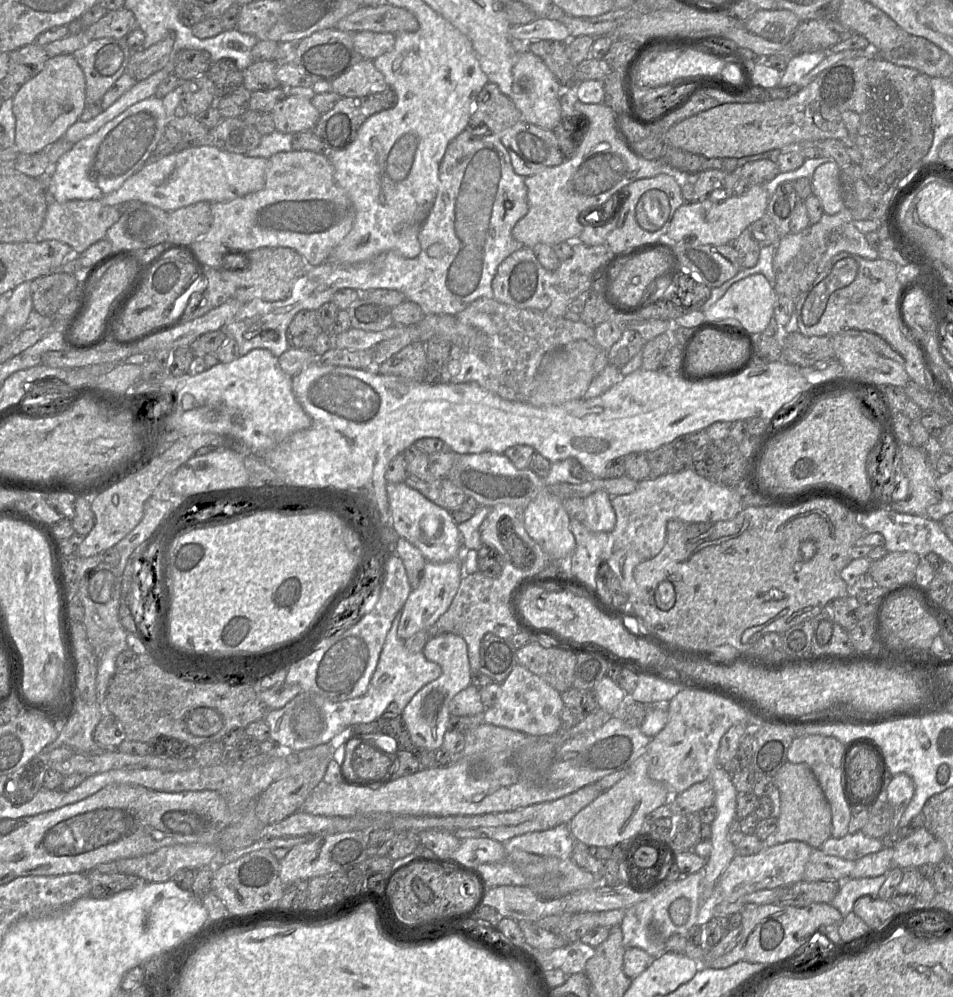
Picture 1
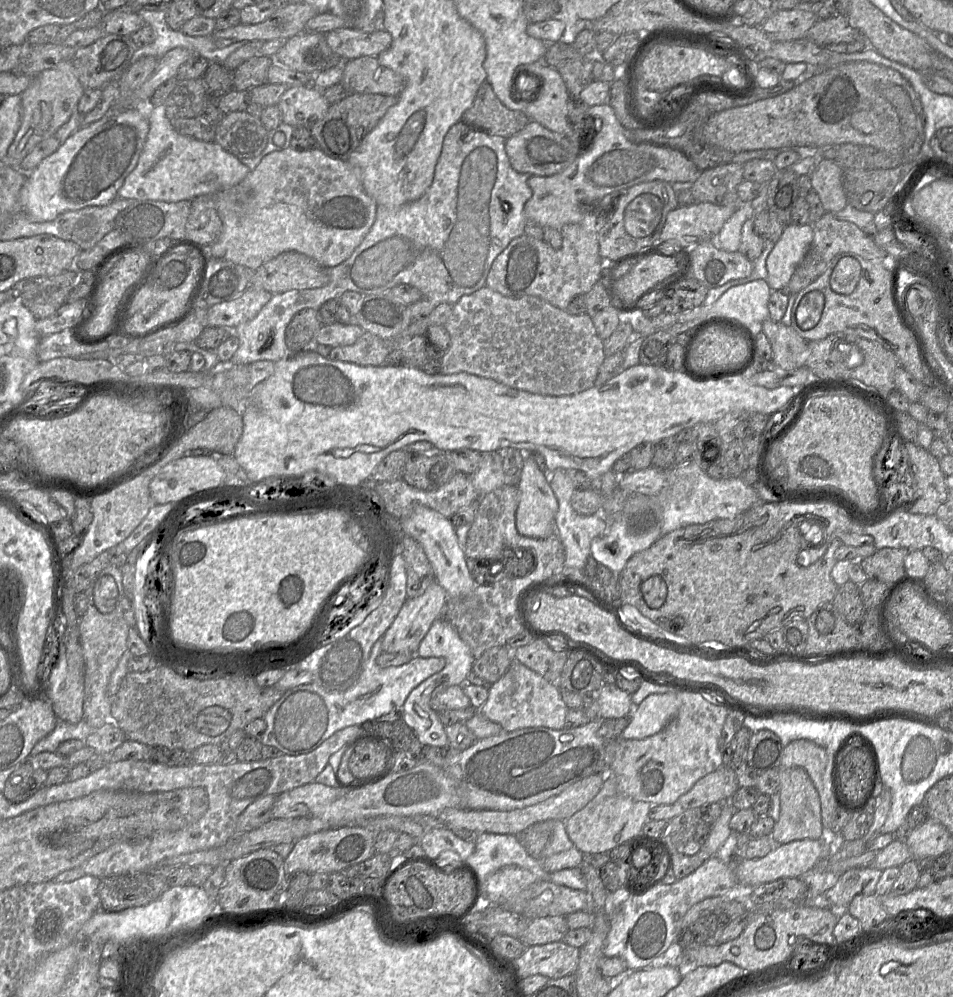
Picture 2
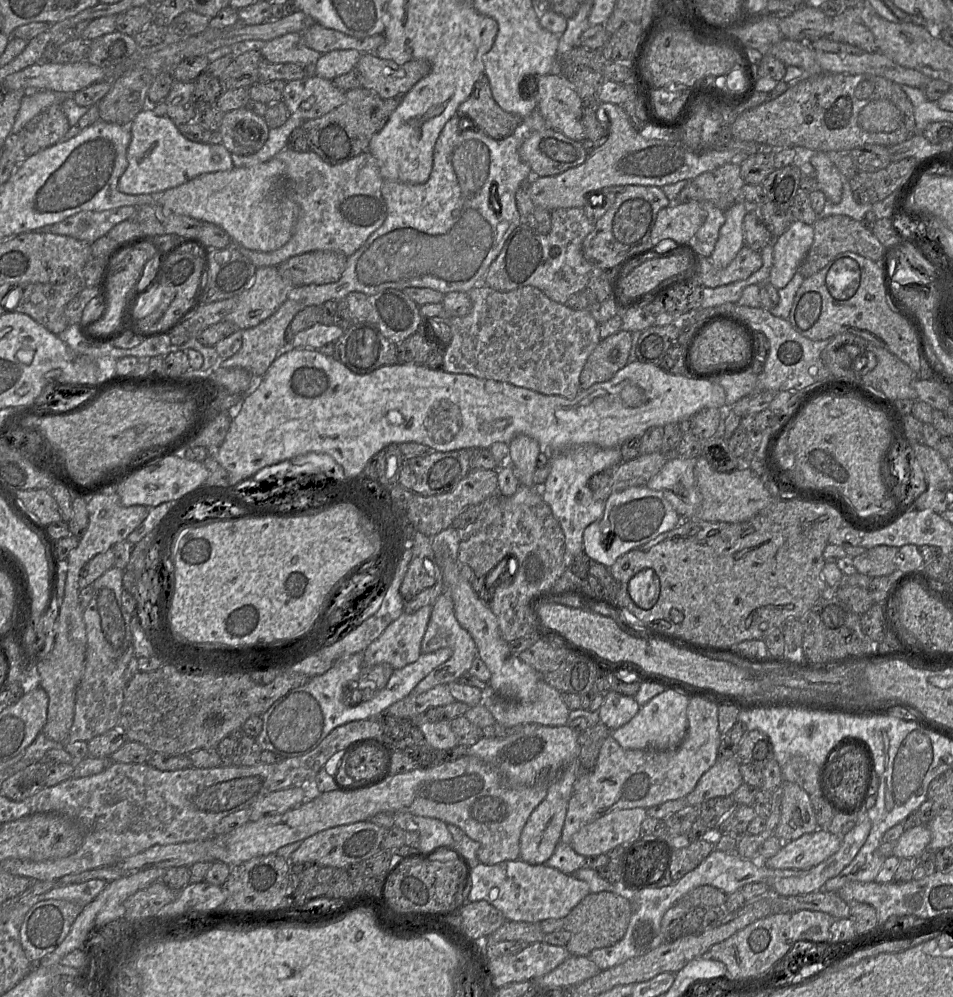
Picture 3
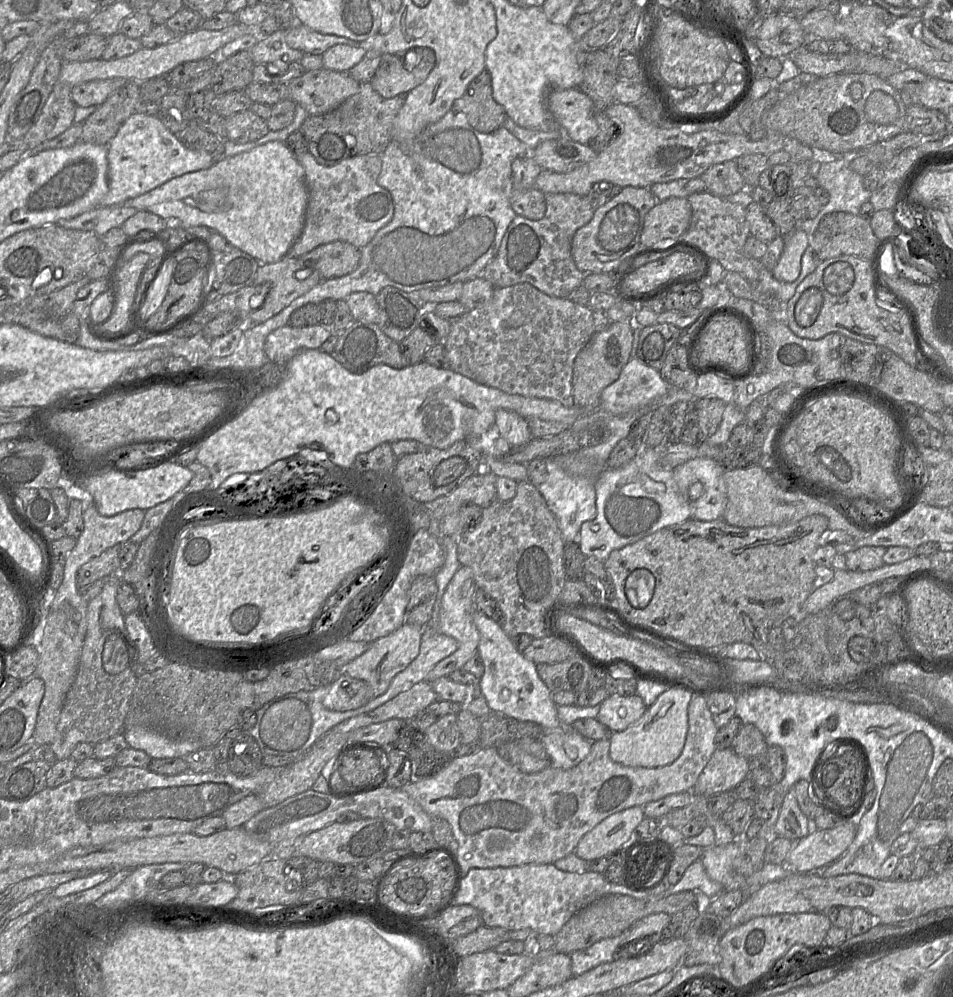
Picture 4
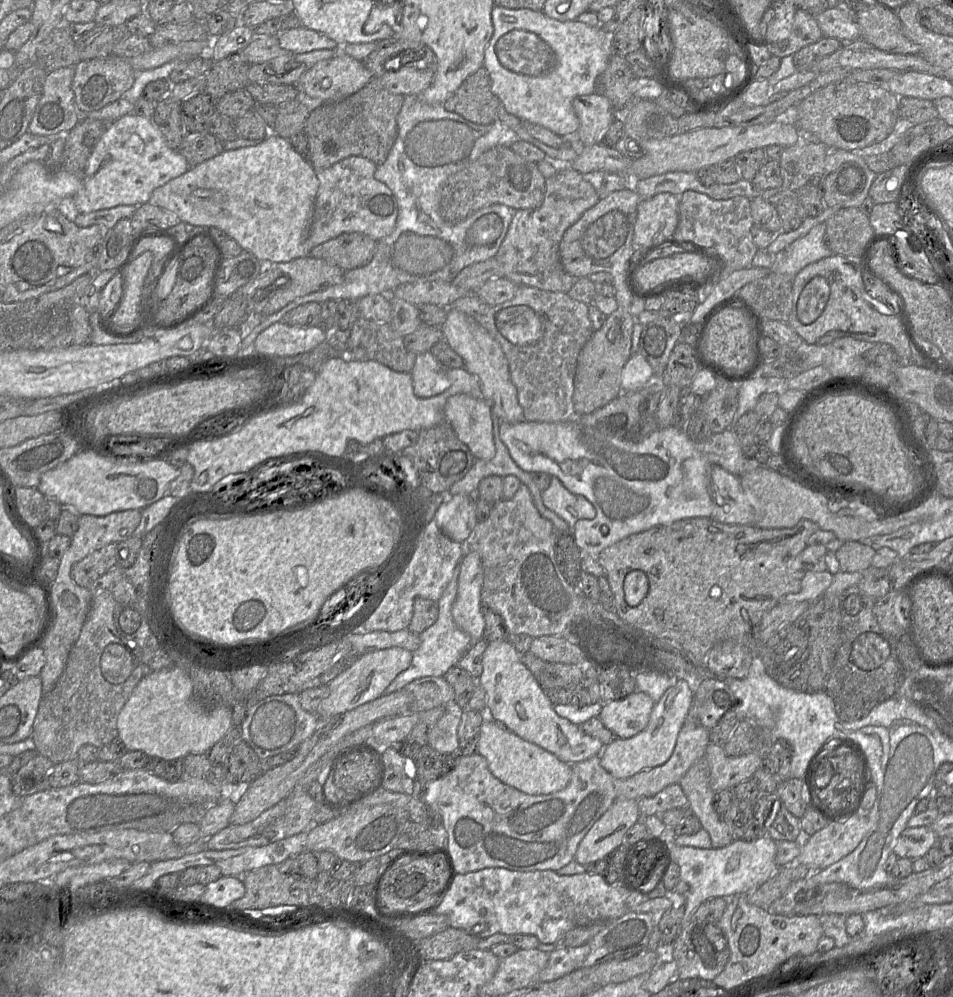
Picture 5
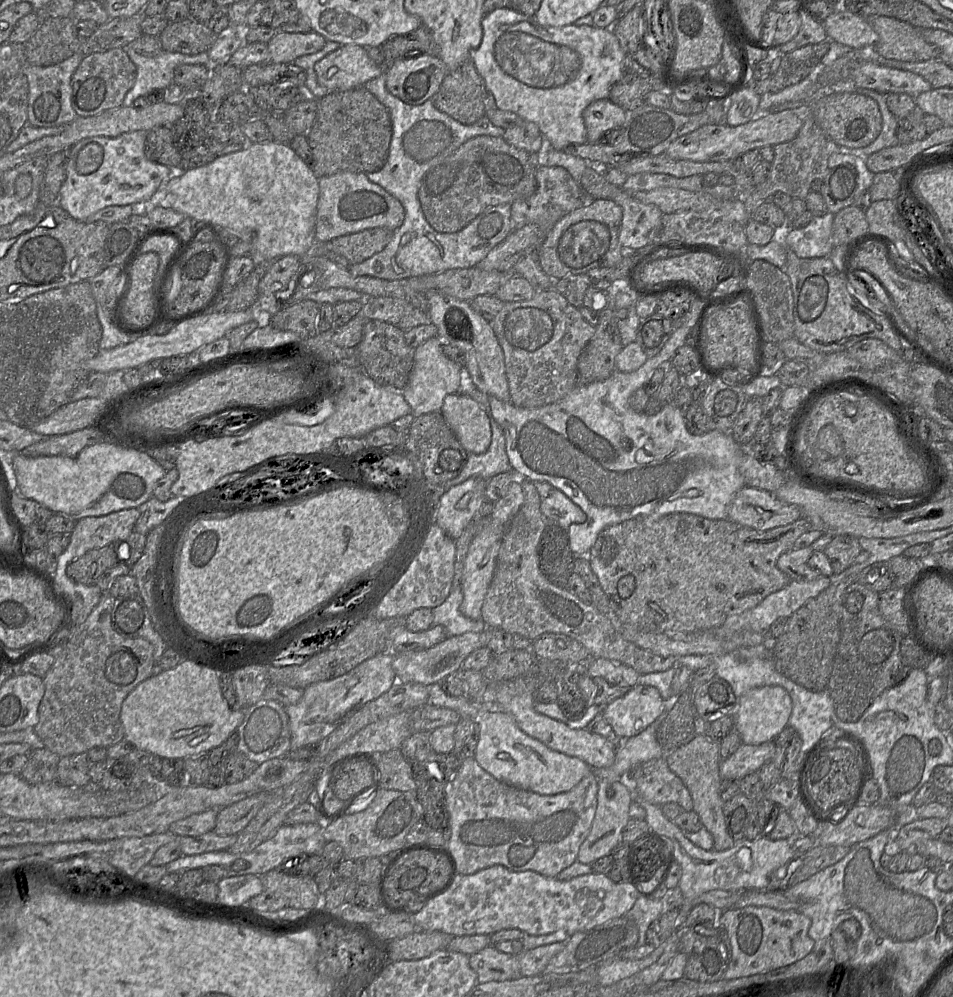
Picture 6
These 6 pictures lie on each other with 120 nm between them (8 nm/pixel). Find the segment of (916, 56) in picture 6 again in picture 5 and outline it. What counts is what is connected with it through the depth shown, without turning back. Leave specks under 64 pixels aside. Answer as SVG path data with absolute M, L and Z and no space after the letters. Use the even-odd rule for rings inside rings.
M883 4L855 13L861 38L874 47L898 54L919 54L918 46L904 33L895 10Z

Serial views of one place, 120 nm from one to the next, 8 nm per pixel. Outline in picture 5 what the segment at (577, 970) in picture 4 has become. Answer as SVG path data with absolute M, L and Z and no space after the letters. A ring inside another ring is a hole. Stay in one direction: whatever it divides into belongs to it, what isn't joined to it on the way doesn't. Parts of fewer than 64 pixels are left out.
M589 943L577 947L559 947L555 949L549 953L548 963L538 974L538 980L556 980L581 968L589 952Z

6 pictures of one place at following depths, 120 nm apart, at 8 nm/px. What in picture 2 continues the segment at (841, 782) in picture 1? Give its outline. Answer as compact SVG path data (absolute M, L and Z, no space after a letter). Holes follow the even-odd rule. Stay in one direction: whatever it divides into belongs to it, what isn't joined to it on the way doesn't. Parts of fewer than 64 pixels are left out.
M797 739L783 747L782 757L780 760L780 769L803 768L809 775L820 798L822 825L826 833L833 832L835 812L839 807L842 808L835 789L835 756L836 750L832 755L829 755L824 747L814 743L813 741Z

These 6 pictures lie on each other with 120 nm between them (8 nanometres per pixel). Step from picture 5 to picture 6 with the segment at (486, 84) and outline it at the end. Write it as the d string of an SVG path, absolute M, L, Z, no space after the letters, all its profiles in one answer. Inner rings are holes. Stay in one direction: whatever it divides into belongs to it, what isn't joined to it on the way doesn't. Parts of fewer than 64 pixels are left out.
M471 60L466 61L456 70L449 71L439 89L431 98L433 105L456 121L470 125L486 114L486 85Z

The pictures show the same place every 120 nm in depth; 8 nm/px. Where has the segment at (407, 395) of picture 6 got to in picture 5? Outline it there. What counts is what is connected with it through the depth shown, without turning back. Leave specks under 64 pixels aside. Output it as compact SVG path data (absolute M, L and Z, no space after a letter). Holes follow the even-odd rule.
M430 351L417 355L414 366L411 370L415 395L419 398L430 398L446 391L451 383L446 375L445 369L451 368L443 367Z

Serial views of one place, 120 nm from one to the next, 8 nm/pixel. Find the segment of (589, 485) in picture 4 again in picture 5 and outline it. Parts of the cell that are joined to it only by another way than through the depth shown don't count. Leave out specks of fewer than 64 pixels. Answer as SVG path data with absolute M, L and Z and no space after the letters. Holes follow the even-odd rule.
M555 476L551 477L550 486L541 492L541 498L548 509L568 524L570 532L578 520L595 518L594 506L584 496L571 493Z

